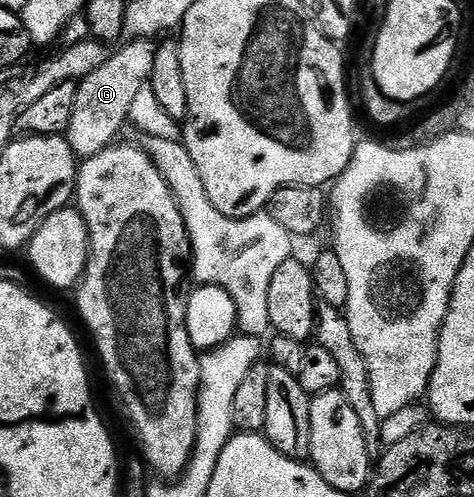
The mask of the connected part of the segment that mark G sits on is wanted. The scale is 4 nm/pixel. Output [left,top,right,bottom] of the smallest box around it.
[67,38,158,159]

